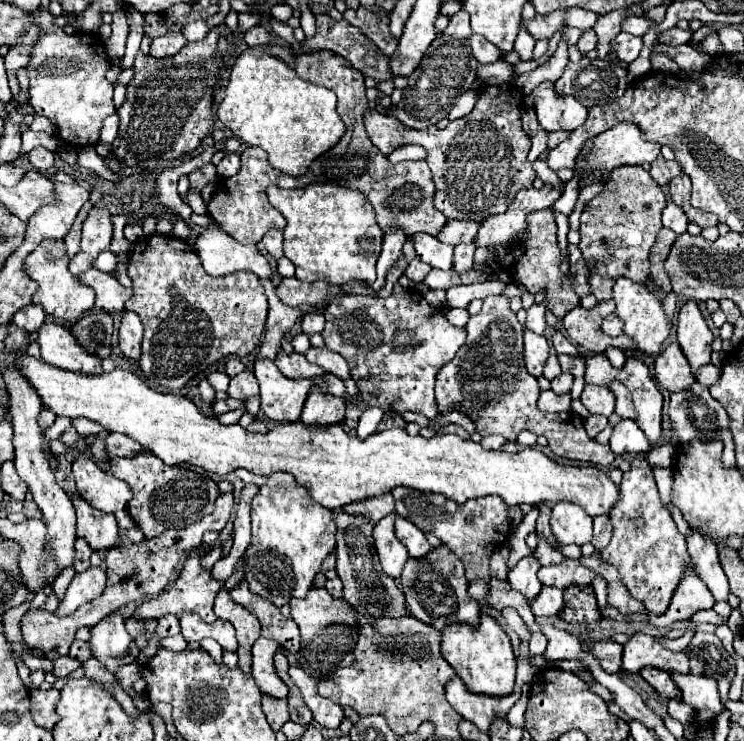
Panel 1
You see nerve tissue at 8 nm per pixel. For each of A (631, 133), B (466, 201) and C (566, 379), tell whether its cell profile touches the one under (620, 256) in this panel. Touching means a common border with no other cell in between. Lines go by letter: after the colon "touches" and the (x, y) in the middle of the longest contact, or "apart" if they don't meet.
A: touches (624, 165)
B: apart
C: apart

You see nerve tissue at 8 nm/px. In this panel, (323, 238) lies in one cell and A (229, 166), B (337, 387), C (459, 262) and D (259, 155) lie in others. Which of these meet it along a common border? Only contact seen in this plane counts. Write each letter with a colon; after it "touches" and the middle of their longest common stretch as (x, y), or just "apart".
A: apart
B: apart
C: apart
D: touches (274, 206)

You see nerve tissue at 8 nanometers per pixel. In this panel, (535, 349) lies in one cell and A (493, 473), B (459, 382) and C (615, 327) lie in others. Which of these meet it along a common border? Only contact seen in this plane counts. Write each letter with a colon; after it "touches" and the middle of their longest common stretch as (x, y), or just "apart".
A: apart
B: touches (523, 357)
C: apart

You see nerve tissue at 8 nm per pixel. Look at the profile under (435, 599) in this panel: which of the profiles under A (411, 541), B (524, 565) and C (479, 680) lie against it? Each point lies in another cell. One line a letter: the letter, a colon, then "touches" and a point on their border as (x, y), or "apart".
A: touches (421, 557)
B: apart
C: touches (464, 623)

